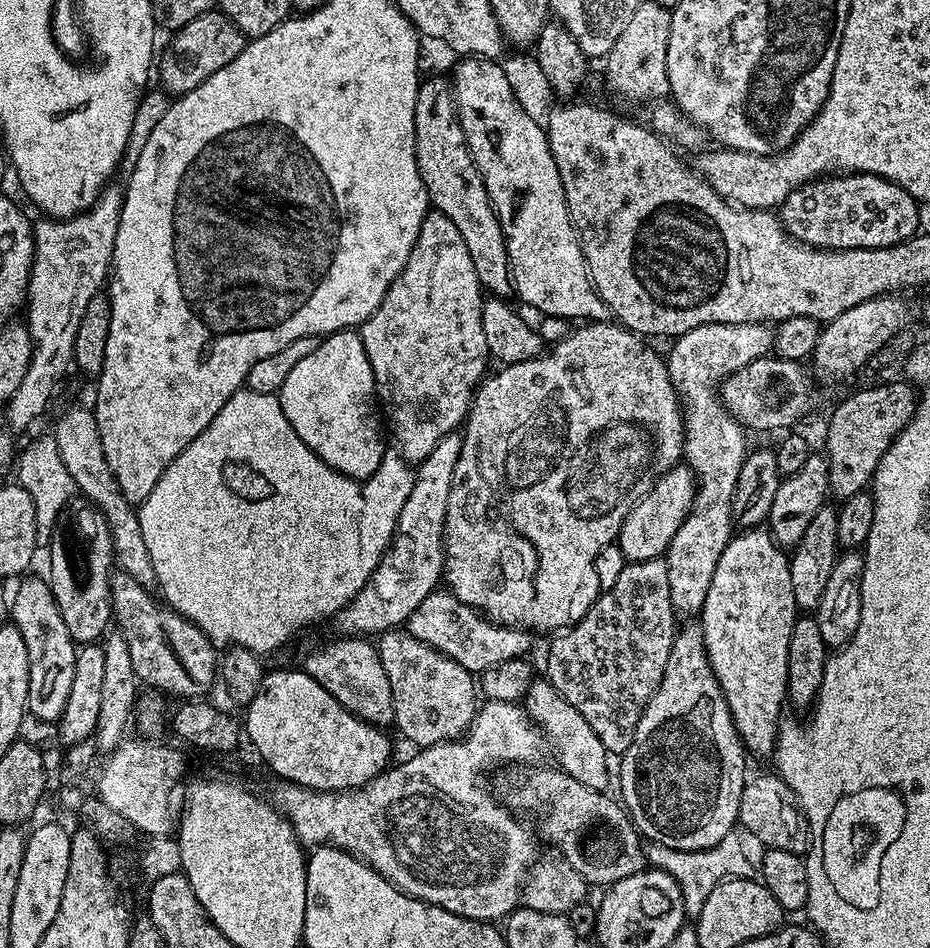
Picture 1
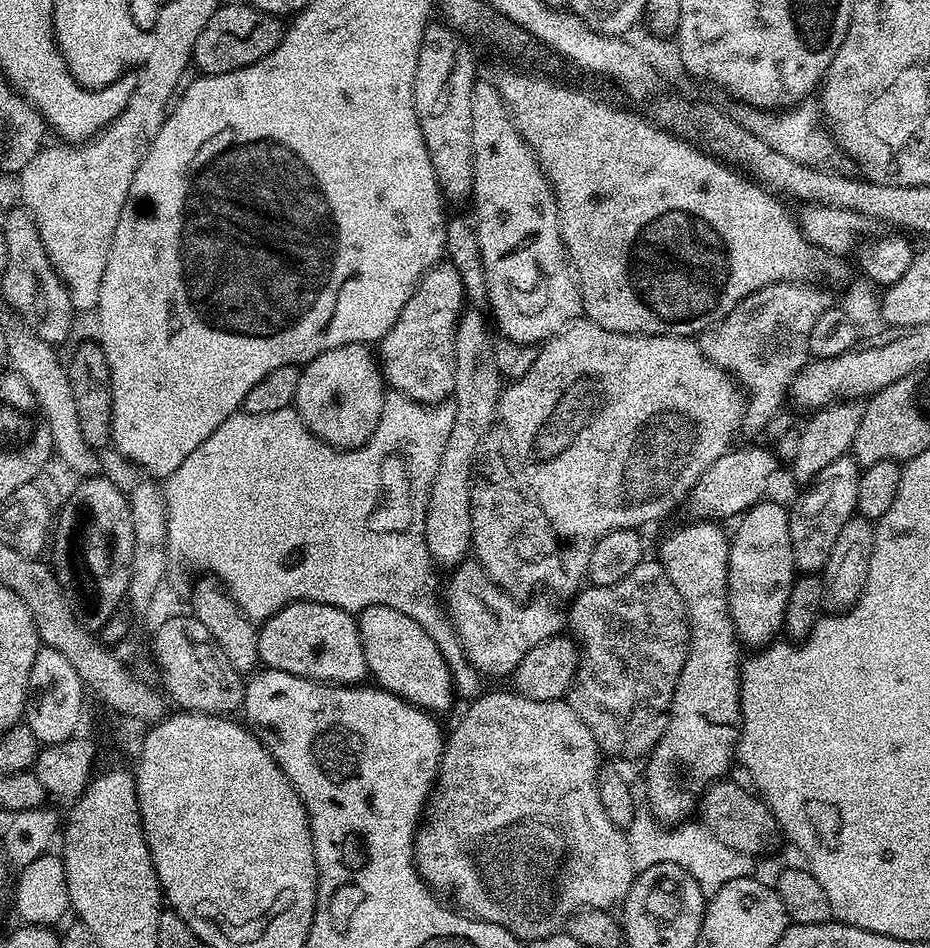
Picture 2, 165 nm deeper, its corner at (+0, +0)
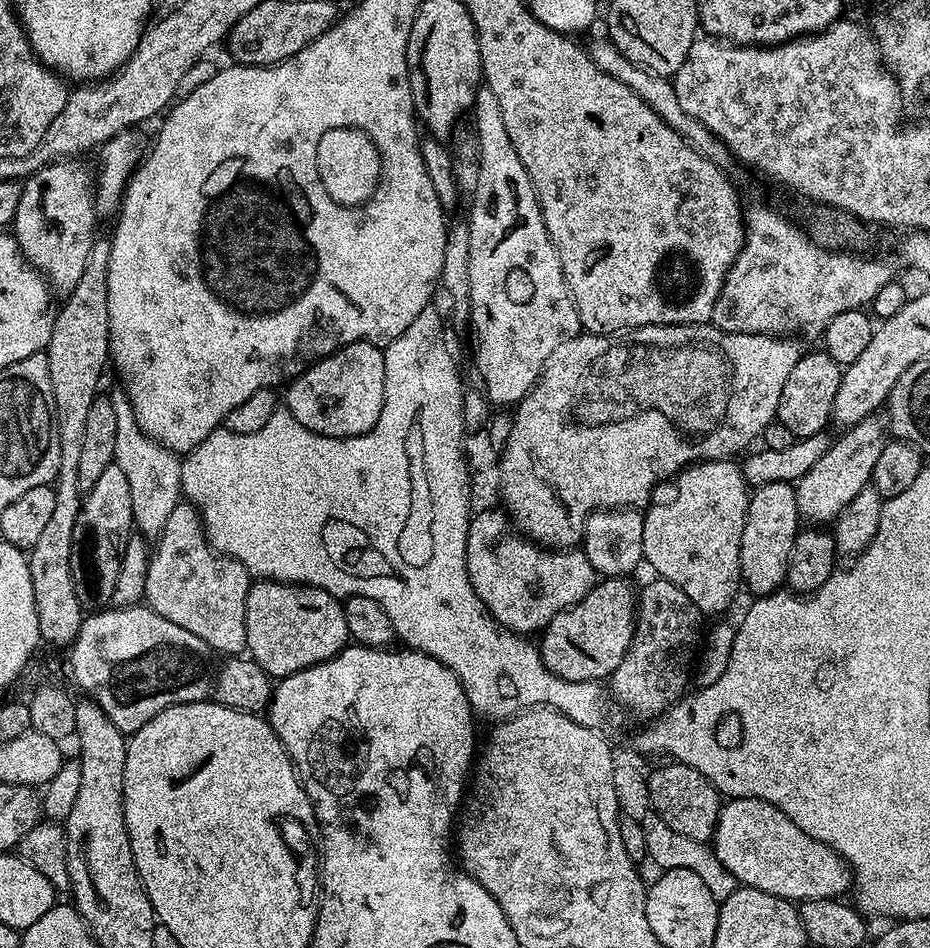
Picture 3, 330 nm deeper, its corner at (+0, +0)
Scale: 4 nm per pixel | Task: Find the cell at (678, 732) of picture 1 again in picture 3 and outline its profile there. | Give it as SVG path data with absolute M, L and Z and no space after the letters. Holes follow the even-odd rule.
M729 458L689 464L675 477L676 497L669 504L653 503L644 512L642 546L645 561L656 567L655 575L659 579L668 580L678 586L678 590L682 590L682 594L686 594L686 598L690 598L690 602L694 602L694 606L698 606L704 614L726 611L731 606L736 591L742 588L740 539L742 526L746 526L750 485L744 479L743 467L739 463L735 464L736 462L735 459Z

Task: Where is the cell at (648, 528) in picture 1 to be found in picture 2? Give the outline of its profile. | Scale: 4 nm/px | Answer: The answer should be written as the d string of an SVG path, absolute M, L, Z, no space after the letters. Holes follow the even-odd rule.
M736 446L724 452L722 458L718 458L718 462L708 467L706 474L698 478L698 482L688 493L686 509L688 508L689 517L716 522L724 522L727 516L739 517L767 497L764 495L776 476L776 464L778 465L778 457L771 447Z

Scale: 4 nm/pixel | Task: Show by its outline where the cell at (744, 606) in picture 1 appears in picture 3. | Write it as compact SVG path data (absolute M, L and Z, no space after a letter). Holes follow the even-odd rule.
M770 482L749 495L746 526L742 526L740 539L740 578L753 597L769 596L785 583L788 559L801 524L796 489L792 484Z

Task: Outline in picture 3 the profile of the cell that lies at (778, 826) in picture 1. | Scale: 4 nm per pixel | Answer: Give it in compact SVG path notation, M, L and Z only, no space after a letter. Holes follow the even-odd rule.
M668 762L649 773L647 787L653 813L670 826L678 834L686 834L686 838L694 838L705 842L716 835L716 823L720 817L722 797L713 784L698 770L685 764Z

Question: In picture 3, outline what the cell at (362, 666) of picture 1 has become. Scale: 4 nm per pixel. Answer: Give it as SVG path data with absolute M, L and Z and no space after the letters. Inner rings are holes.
M257 579L246 594L246 652L272 678L292 676L323 660L329 660L349 647L344 605L326 590L308 584L280 584L276 580Z

